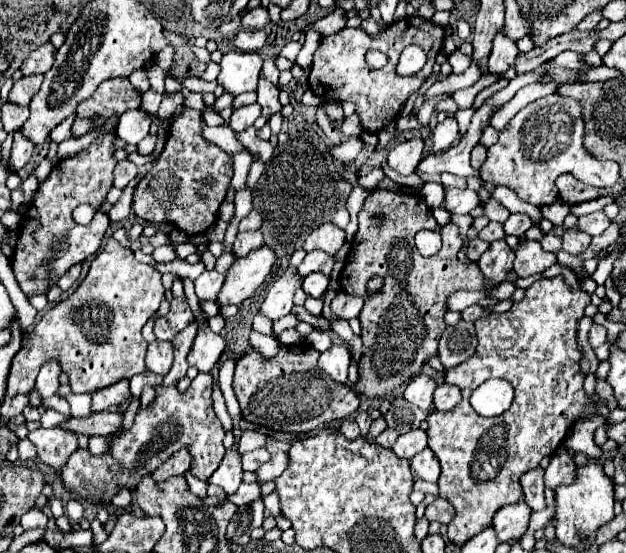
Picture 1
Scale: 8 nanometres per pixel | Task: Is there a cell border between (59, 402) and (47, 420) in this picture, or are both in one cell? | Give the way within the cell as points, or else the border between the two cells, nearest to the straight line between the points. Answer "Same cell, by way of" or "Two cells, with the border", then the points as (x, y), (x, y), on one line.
Two cells, with the border (43, 409), (52, 408), (54, 411), (57, 411), (62, 415), (71, 415)

